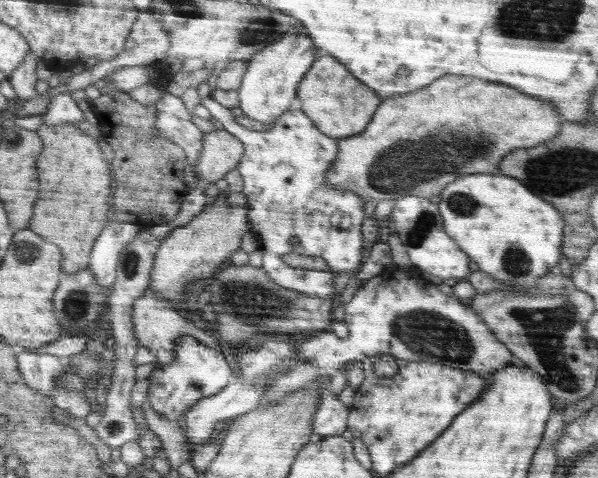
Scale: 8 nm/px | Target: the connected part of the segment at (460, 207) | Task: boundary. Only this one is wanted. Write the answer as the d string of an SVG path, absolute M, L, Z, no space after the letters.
M498 172L471 174L463 176L463 180L455 180L455 184L451 184L447 192L443 192L438 210L445 224L446 234L458 242L460 249L477 263L479 270L518 290L530 290L541 276L559 266L563 220L554 205L547 202L549 201L531 194L519 180Z

